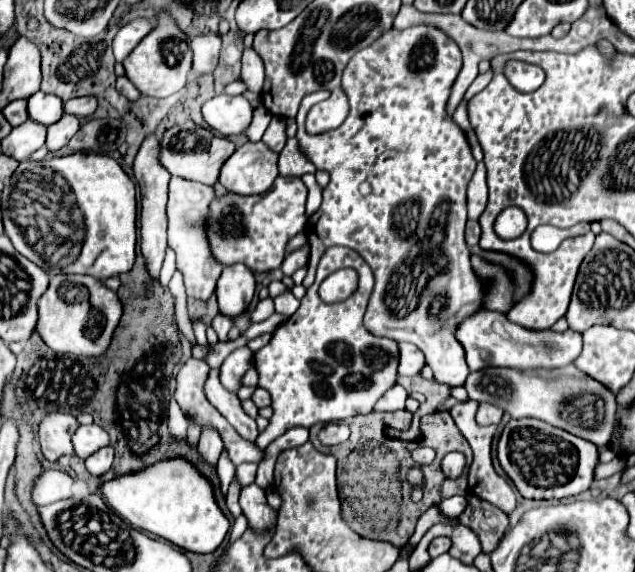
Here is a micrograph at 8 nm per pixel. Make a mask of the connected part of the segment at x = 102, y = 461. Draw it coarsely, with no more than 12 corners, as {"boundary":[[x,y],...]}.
{"boundary":[[113,447],[85,459],[91,475],[103,475],[113,463]]}

